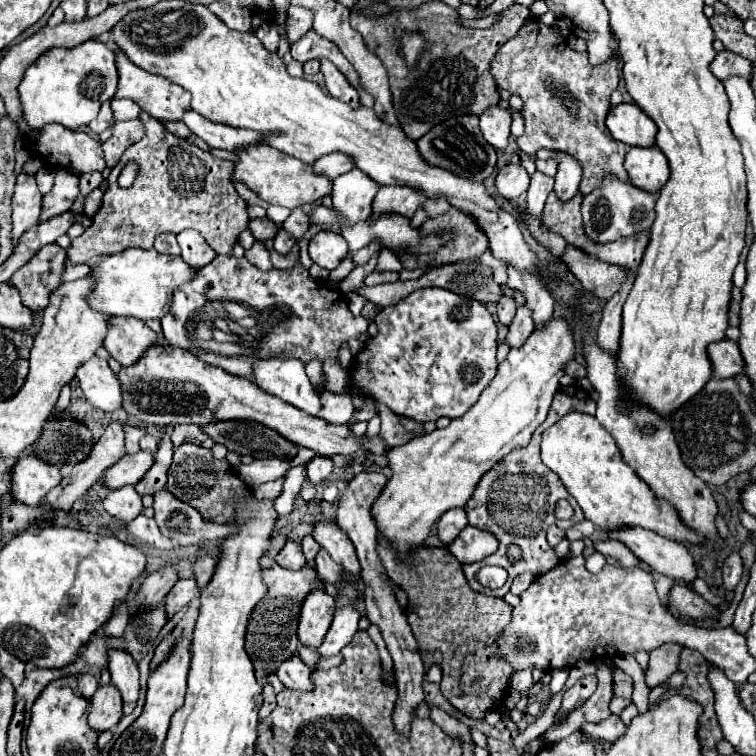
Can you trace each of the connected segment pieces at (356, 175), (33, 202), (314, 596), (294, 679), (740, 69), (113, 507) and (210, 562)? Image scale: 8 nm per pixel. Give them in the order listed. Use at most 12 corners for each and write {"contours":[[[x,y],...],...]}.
{"contours":[[[358,168],[334,178],[344,226],[372,216],[378,186]],[[28,172],[12,196],[14,242],[40,220],[42,192]],[[314,590],[304,600],[298,640],[318,648],[332,622],[334,598]],[[298,656],[280,664],[278,678],[292,690],[312,690],[310,668]],[[724,50],[714,58],[712,74],[720,80],[732,76],[752,78],[746,58]],[[134,486],[110,490],[102,502],[128,524],[142,512]],[[200,556],[192,576],[198,588],[208,584],[216,568],[214,556]]]}

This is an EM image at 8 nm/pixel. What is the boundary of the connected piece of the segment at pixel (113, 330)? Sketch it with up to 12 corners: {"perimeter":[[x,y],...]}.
{"perimeter":[[110,318],[104,348],[130,366],[164,344],[138,318]]}

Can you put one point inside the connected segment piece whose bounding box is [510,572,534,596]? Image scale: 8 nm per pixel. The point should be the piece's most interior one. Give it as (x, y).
(522, 582)

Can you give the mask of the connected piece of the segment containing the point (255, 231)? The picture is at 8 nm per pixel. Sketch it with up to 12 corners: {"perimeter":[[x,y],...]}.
{"perimeter":[[254,218],[248,228],[256,240],[274,240],[276,224]]}

